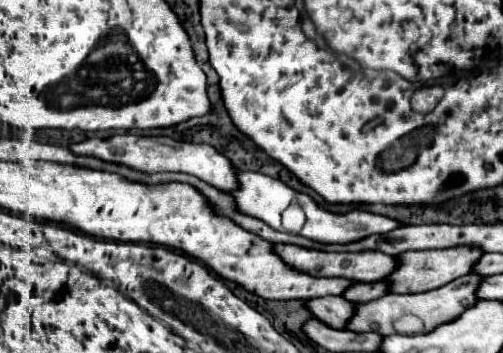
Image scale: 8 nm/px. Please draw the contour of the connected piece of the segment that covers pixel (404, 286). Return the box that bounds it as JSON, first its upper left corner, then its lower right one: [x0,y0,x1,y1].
[389,247,483,293]

